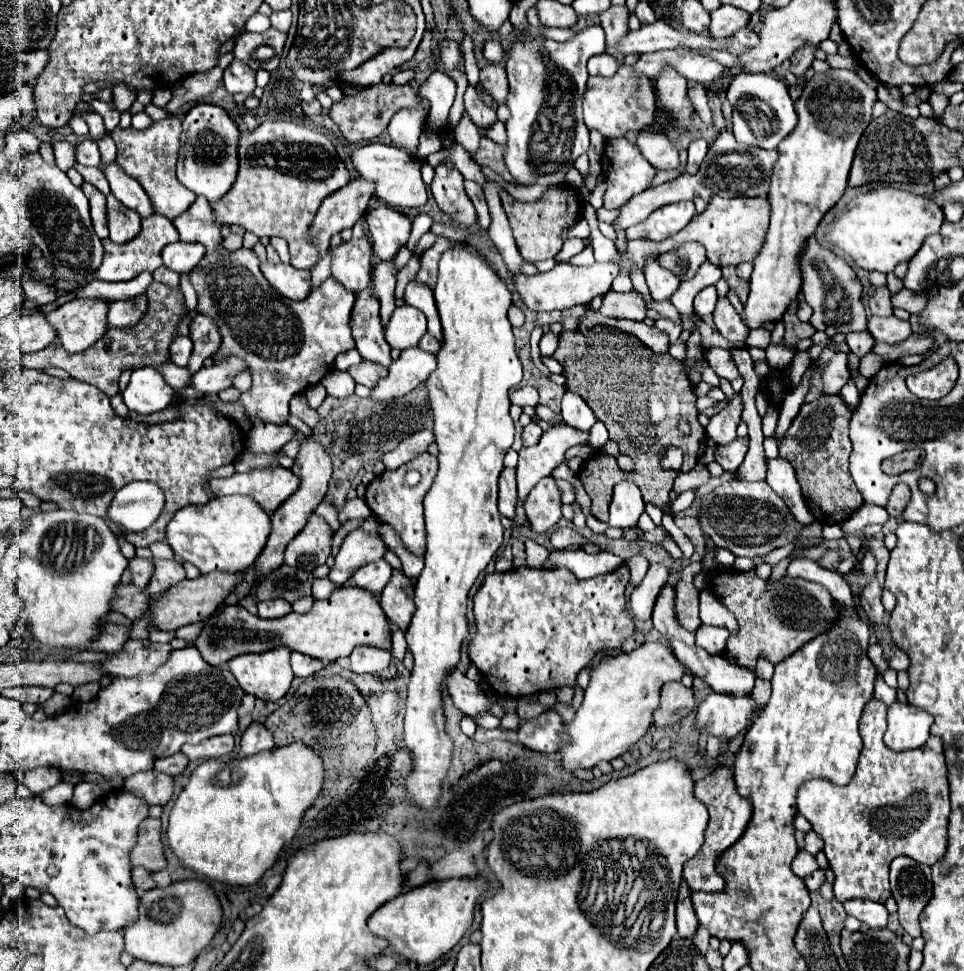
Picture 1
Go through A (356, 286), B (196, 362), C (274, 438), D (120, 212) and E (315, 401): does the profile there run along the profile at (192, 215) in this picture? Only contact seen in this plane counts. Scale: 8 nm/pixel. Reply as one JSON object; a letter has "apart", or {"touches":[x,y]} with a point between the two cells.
{"A":{"touches":[342,286]},"B":{"touches":[217,330]},"C":{"touches":[269,422]},"D":"apart","E":{"touches":[311,385]}}

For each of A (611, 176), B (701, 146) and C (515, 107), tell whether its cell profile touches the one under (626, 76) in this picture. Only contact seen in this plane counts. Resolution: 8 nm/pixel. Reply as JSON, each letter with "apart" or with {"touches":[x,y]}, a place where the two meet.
{"A":{"touches":[615,137]},"B":"apart","C":{"touches":[581,106]}}

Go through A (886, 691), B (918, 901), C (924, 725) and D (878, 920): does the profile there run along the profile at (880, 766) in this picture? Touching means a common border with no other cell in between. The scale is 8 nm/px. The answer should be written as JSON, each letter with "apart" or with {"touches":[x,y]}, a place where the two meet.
{"A":{"touches":[881,701]},"B":{"touches":[905,856]},"C":{"touches":[893,749]},"D":{"touches":[864,898]}}

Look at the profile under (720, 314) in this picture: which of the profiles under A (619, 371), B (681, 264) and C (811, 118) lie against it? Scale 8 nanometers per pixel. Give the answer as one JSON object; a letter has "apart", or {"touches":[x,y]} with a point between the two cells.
{"A":"apart","B":"apart","C":{"touches":[742,322]}}

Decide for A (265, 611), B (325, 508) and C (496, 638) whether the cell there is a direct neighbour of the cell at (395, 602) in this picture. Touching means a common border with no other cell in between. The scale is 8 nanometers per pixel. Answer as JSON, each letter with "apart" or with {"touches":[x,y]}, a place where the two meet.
{"A":"apart","B":"apart","C":"apart"}

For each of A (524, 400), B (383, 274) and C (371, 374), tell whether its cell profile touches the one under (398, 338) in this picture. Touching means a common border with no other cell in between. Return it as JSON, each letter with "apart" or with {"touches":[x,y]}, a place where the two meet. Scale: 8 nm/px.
{"A":"apart","B":{"touches":[390,318]},"C":"apart"}

